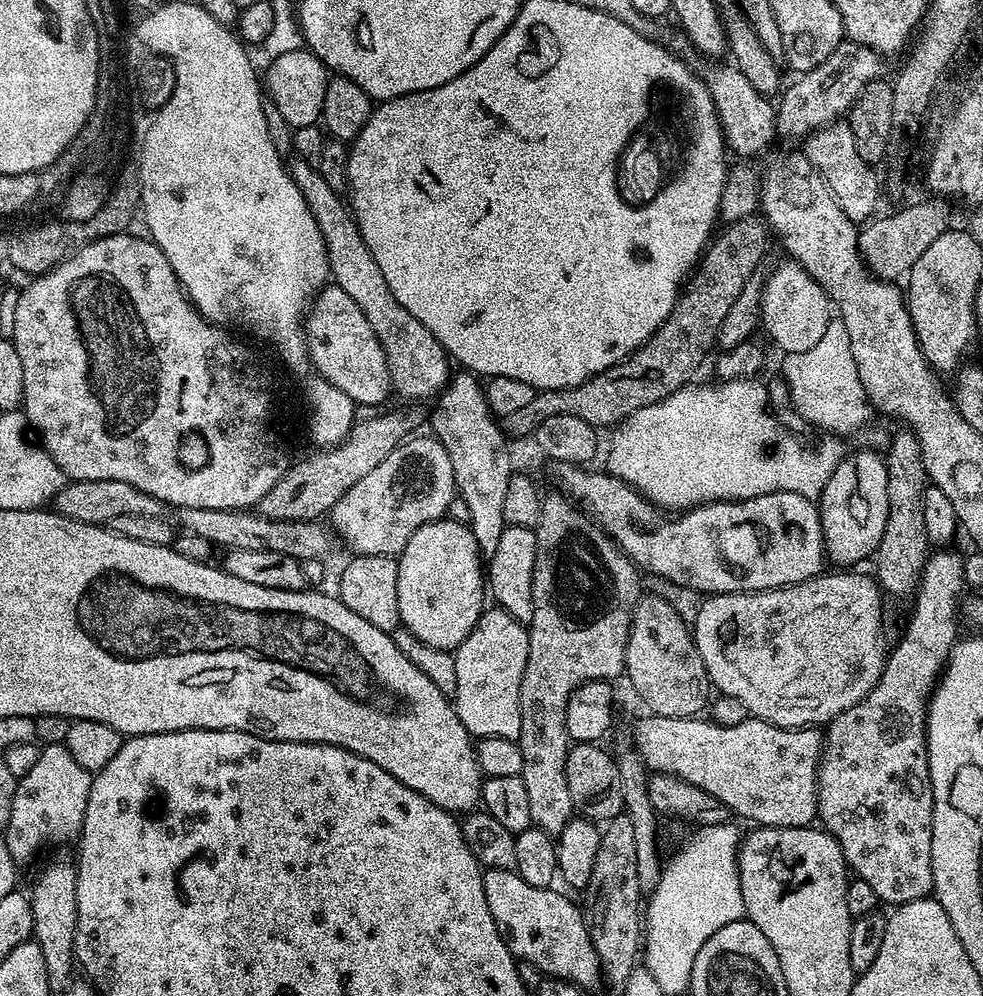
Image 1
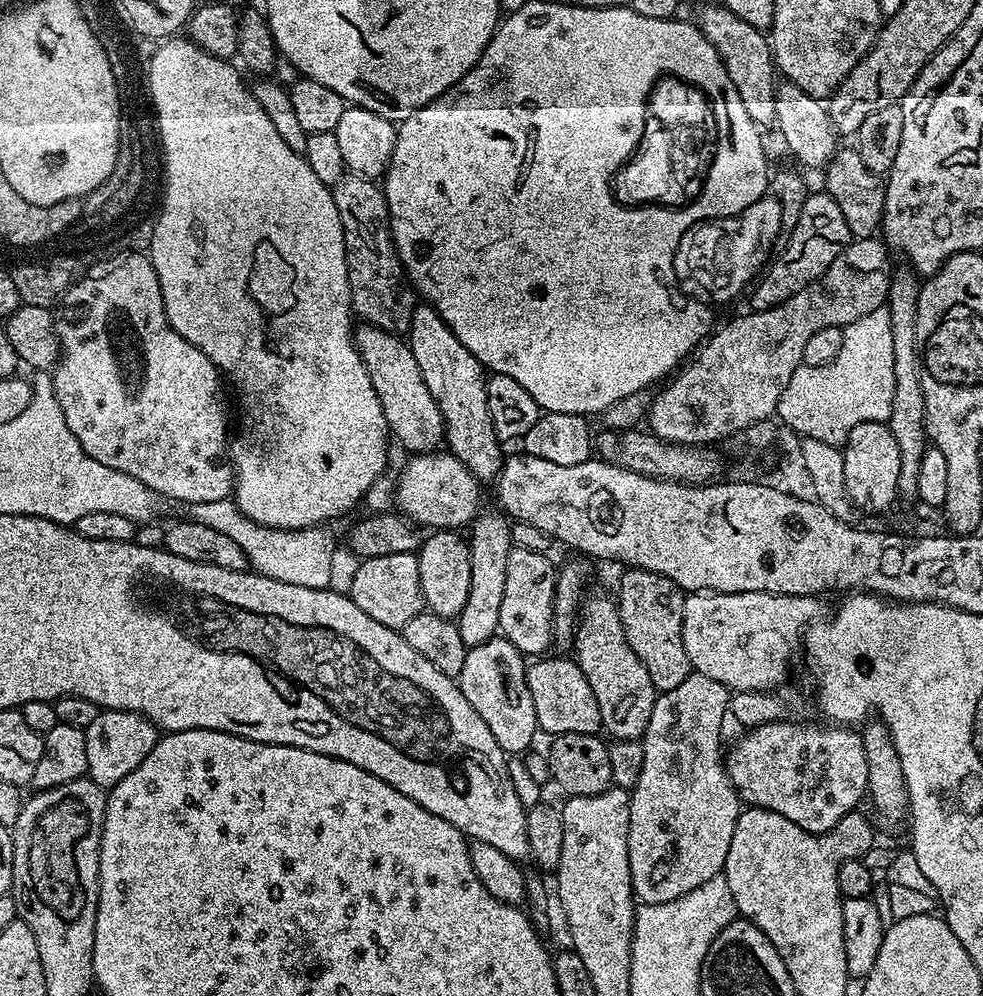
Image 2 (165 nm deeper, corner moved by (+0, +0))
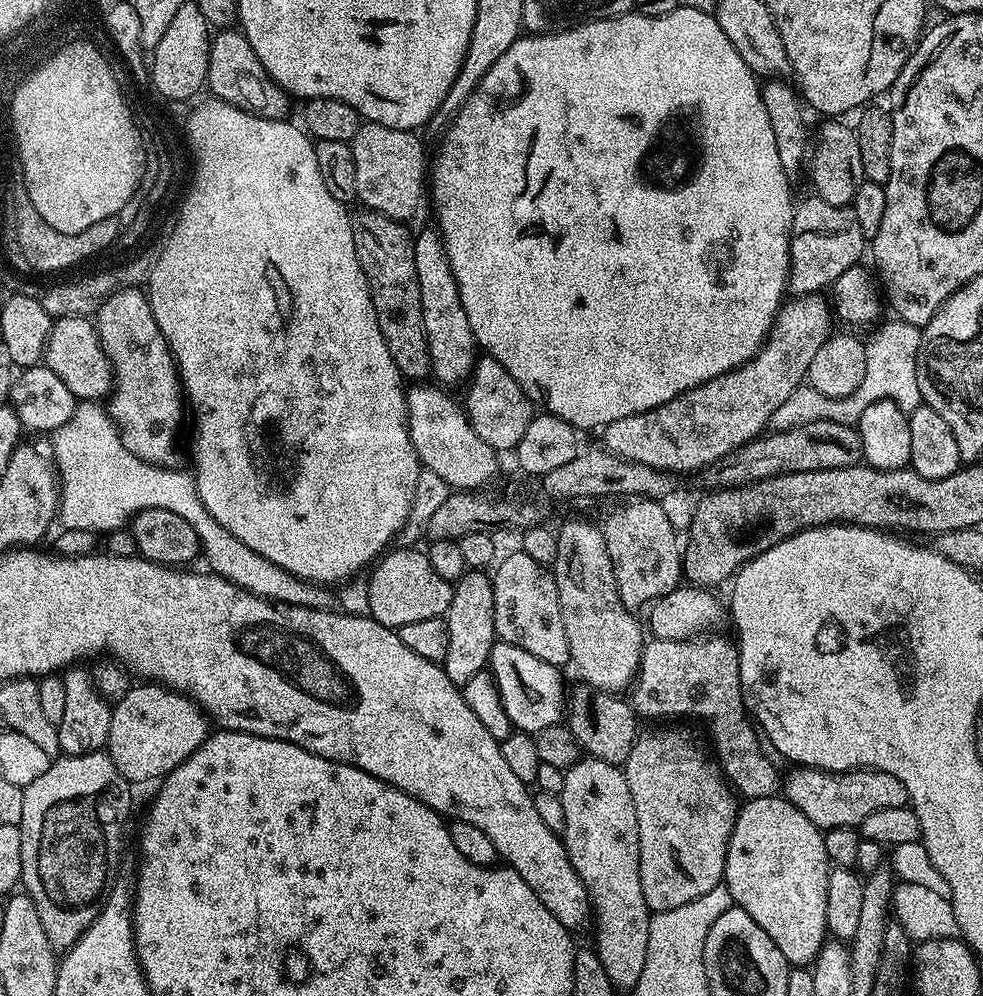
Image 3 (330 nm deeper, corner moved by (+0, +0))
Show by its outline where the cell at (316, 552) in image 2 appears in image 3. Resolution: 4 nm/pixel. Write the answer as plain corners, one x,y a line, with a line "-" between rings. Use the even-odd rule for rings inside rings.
79,401
70,422
51,433
50,440
51,455
60,481
58,520
64,528
109,534
123,529
142,510
170,510
194,526
202,560
209,564
205,565
215,575
276,604
325,610
337,607
335,591
299,580
294,574
282,570
282,566
274,566
274,562
262,558
262,554
254,554
246,542
238,542
238,538
234,538
234,534
230,534
230,530
226,530
226,526
222,526
206,506
202,506
196,478
191,471
148,464
130,454
120,429
97,401

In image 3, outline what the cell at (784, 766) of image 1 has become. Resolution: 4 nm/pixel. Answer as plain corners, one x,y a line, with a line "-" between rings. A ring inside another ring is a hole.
796,766
791,771
789,776
787,773
783,777
783,795
791,804
798,806
798,810
802,810
802,814
806,814
806,818
810,818
810,822
814,822
814,826
821,830
856,828
866,818
870,818
870,814
874,814
876,810
902,808
909,803
906,786
902,782
898,782
898,778
894,778
894,774
886,774
873,768
858,768
851,772
824,772
821,768

